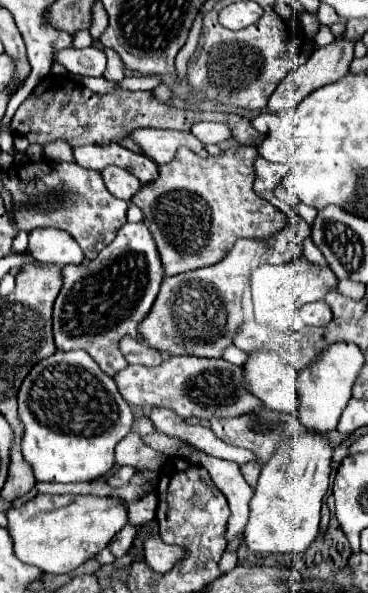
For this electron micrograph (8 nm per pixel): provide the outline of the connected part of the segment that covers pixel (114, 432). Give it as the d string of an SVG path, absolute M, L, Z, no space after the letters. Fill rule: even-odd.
M56 350L50 358L38 362L20 386L18 412L24 424L22 454L32 466L38 482L88 482L104 476L114 466L116 444L130 432L134 420L134 414L122 400L114 380L82 350Z

